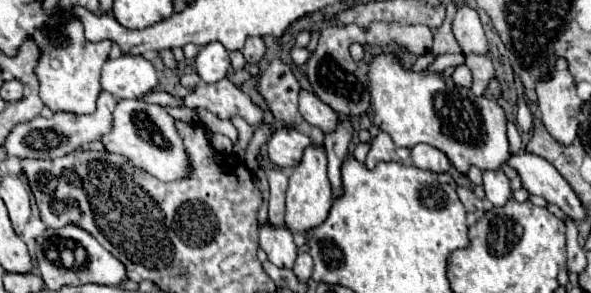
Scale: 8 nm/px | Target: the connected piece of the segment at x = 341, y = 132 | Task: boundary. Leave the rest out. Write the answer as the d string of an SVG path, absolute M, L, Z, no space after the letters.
M340 119L332 133L326 133L324 147L328 153L328 179L332 183L334 195L342 193L342 179L340 179L340 165L348 155L348 143L352 139L352 123L348 119Z

